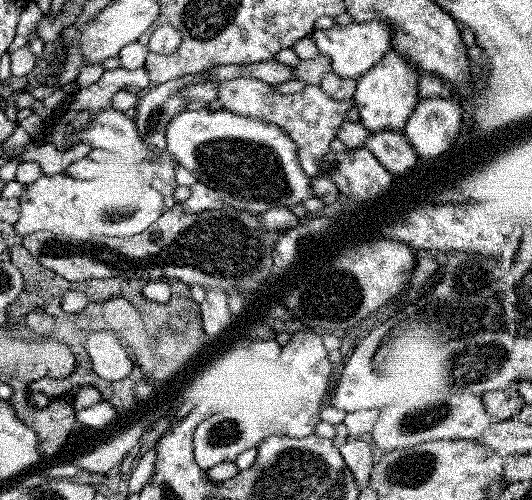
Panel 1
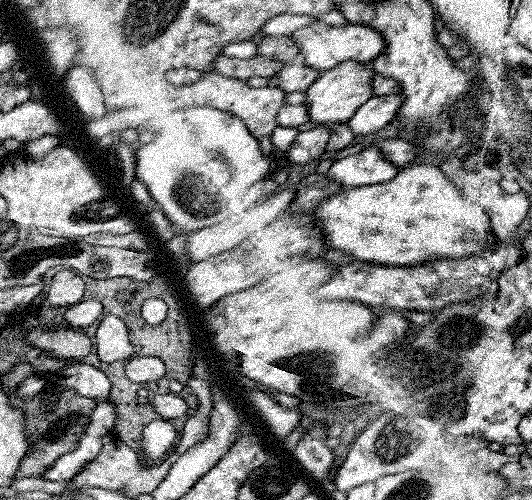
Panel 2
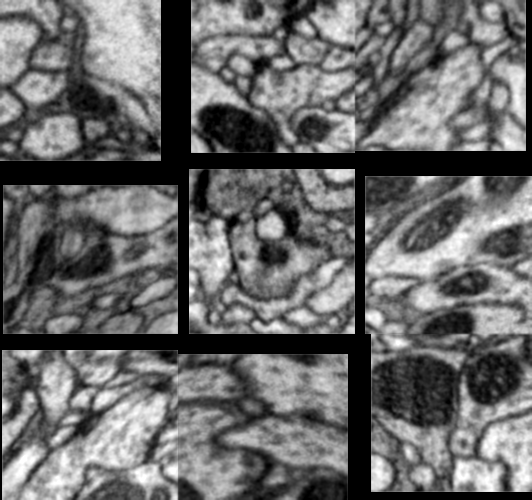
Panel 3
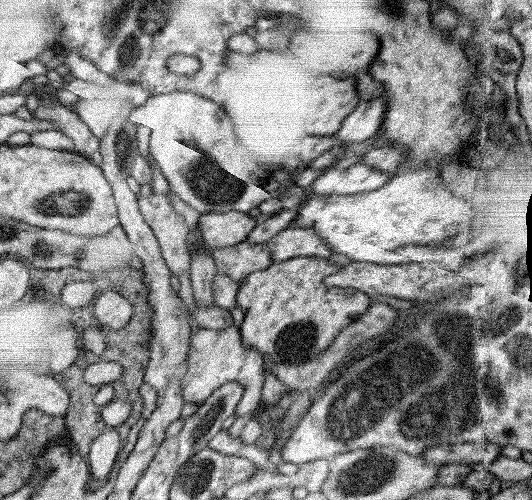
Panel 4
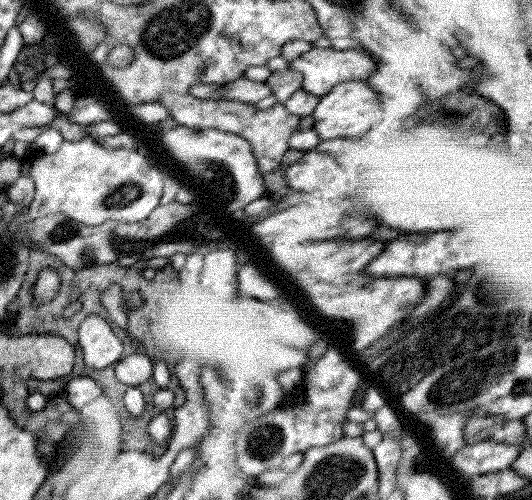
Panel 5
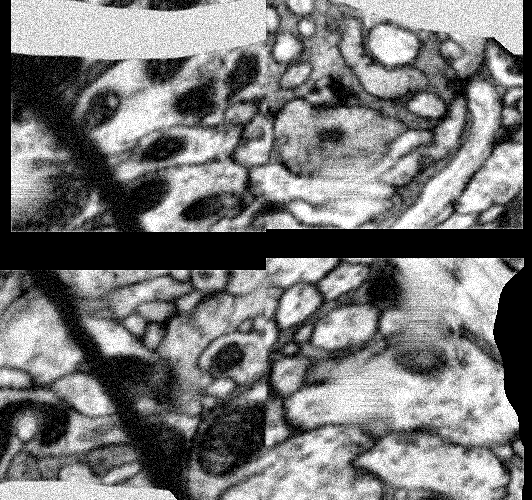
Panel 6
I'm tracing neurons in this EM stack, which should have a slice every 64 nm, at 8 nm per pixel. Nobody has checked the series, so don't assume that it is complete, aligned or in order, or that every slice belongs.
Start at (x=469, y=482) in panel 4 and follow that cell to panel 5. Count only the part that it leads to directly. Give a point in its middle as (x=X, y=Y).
(x=512, y=432)

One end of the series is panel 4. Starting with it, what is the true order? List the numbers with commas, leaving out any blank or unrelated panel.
4, 2, 5, 1, 3, 6

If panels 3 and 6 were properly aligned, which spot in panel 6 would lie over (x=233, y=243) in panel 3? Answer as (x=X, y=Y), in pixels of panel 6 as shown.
(x=276, y=129)

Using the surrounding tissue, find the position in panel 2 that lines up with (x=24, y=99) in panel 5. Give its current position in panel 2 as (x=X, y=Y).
(x=22, y=97)

